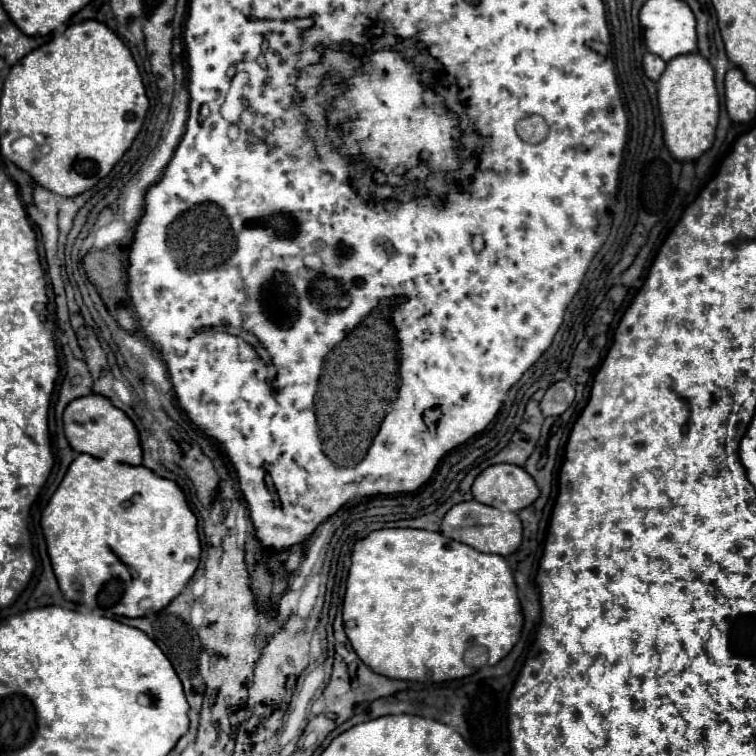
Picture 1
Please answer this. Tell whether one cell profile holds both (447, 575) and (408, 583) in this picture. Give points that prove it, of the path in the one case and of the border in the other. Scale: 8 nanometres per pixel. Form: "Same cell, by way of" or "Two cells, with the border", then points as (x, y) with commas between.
Same cell, by way of (426, 586)

